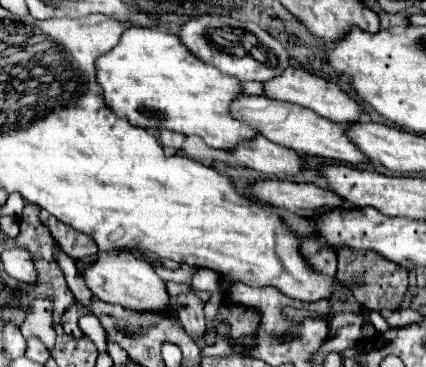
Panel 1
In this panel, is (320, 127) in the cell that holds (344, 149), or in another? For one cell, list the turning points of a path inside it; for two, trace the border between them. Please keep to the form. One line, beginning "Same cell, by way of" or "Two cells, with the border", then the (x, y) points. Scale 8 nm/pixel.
Same cell, by way of (328, 143)

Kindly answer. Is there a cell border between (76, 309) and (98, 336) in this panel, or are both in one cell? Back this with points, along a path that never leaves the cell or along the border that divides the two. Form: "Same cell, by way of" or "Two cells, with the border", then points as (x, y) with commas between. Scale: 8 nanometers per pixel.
Two cells, with the border (84, 335), (82, 330), (80, 330), (78, 322), (79, 319), (83, 317), (88, 310)

